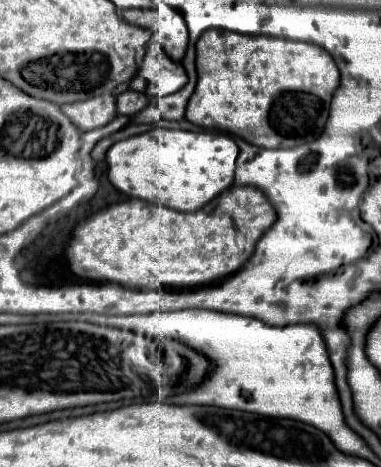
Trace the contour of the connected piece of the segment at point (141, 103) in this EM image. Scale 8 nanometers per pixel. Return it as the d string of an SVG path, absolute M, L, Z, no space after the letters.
M125 91L117 97L117 113L119 115L135 115L149 103L147 95L139 95L137 91Z

